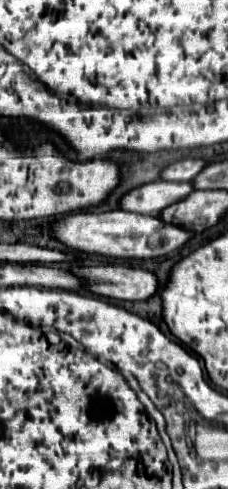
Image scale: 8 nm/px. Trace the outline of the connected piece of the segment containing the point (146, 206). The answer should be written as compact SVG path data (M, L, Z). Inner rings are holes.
M155 180L155 182L149 182L139 188L129 190L119 200L119 208L127 210L127 212L135 212L135 214L157 216L165 206L171 206L173 202L183 200L191 192L193 192L191 182Z

